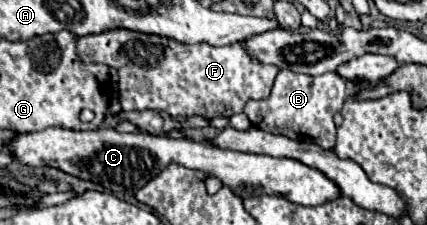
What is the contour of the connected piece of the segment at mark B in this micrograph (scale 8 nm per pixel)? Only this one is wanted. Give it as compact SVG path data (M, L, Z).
M280 70L272 92L264 100L248 100L244 114L250 122L262 130L272 134L284 134L292 140L308 140L316 142L318 146L330 150L336 142L336 126L332 122L334 112L342 110L346 100L346 82L336 74L328 72L322 76L308 76L296 74L292 70Z

